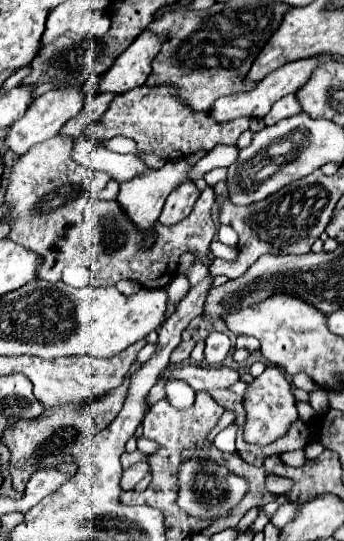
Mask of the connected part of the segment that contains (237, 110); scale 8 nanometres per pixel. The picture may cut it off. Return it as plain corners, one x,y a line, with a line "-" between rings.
321,55
317,57
309,57
309,59
301,59
301,61
291,61
291,63
285,63
283,67
275,69
273,73
269,73
265,79
261,79
257,83
255,89
251,91
243,91
243,93
233,93
229,97
221,97
215,101
213,109
209,111
217,121
233,121
237,117
265,117
271,109
271,105
281,99
283,95
287,93
295,93
299,91
313,75
313,71
317,69
317,65
321,63

